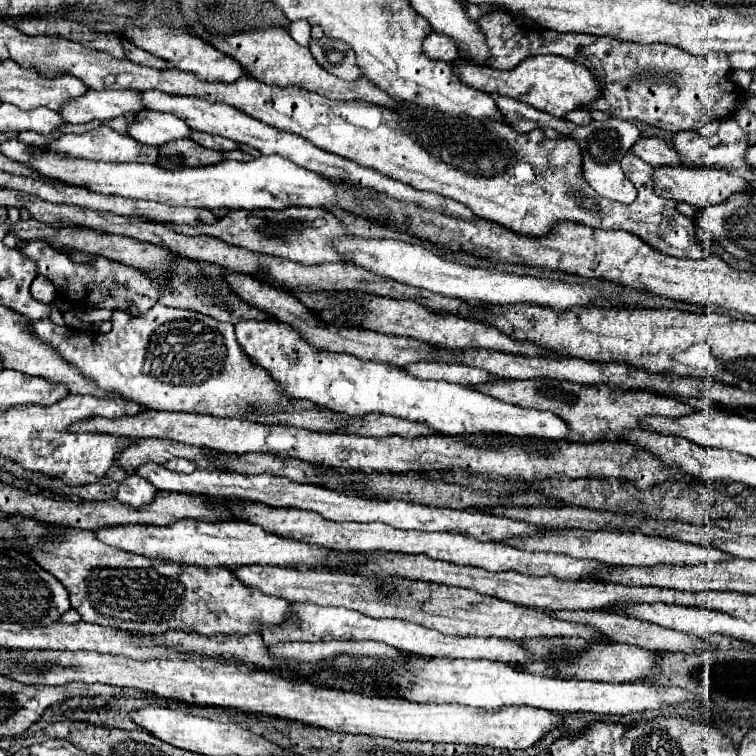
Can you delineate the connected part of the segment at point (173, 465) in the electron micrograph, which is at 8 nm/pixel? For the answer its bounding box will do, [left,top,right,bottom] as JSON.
[165,459,195,473]

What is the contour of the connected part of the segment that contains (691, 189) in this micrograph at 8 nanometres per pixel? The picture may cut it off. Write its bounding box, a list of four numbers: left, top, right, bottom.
[653,167,745,207]

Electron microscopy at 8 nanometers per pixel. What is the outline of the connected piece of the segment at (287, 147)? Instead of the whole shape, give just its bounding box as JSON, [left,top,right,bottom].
[141,89,473,219]

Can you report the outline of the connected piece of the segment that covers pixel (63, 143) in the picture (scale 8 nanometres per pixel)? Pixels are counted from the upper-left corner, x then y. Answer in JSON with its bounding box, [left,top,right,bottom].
[49,125,159,165]

